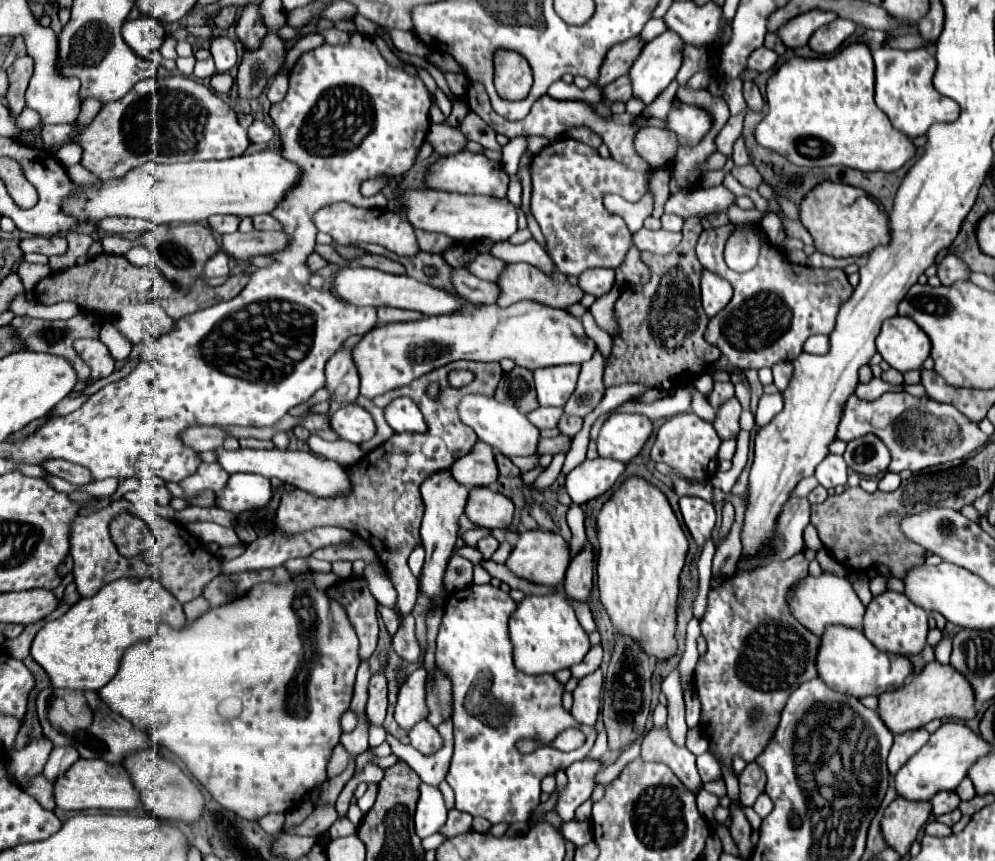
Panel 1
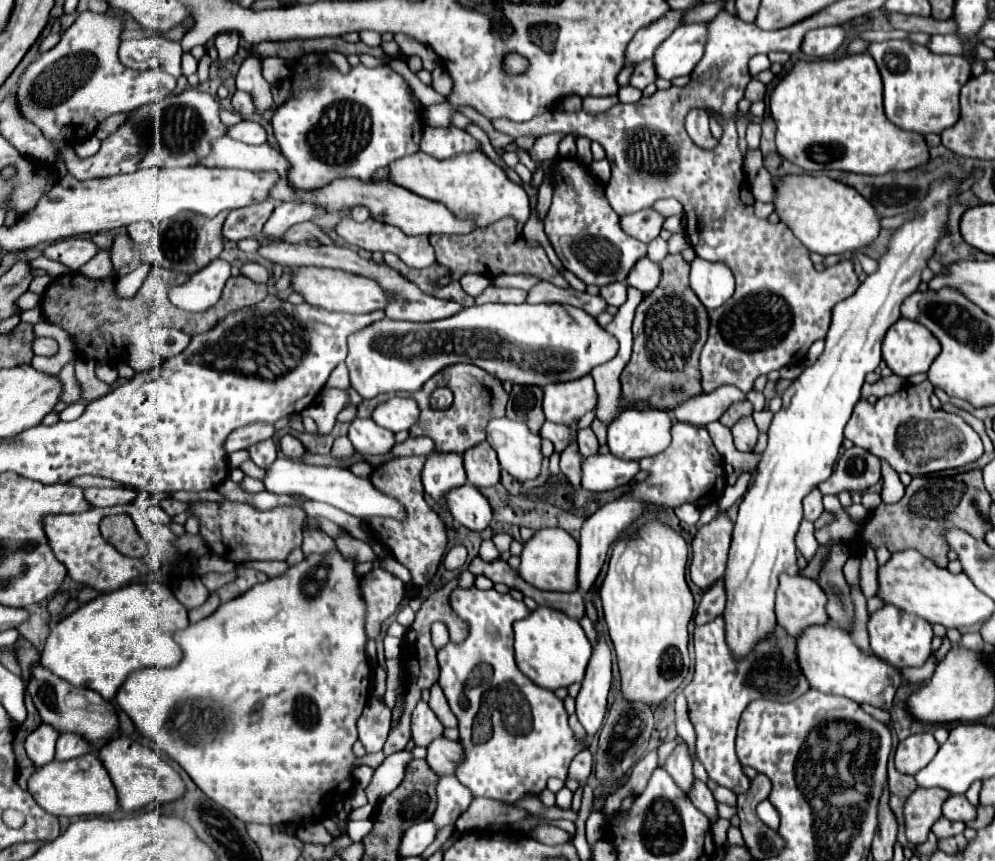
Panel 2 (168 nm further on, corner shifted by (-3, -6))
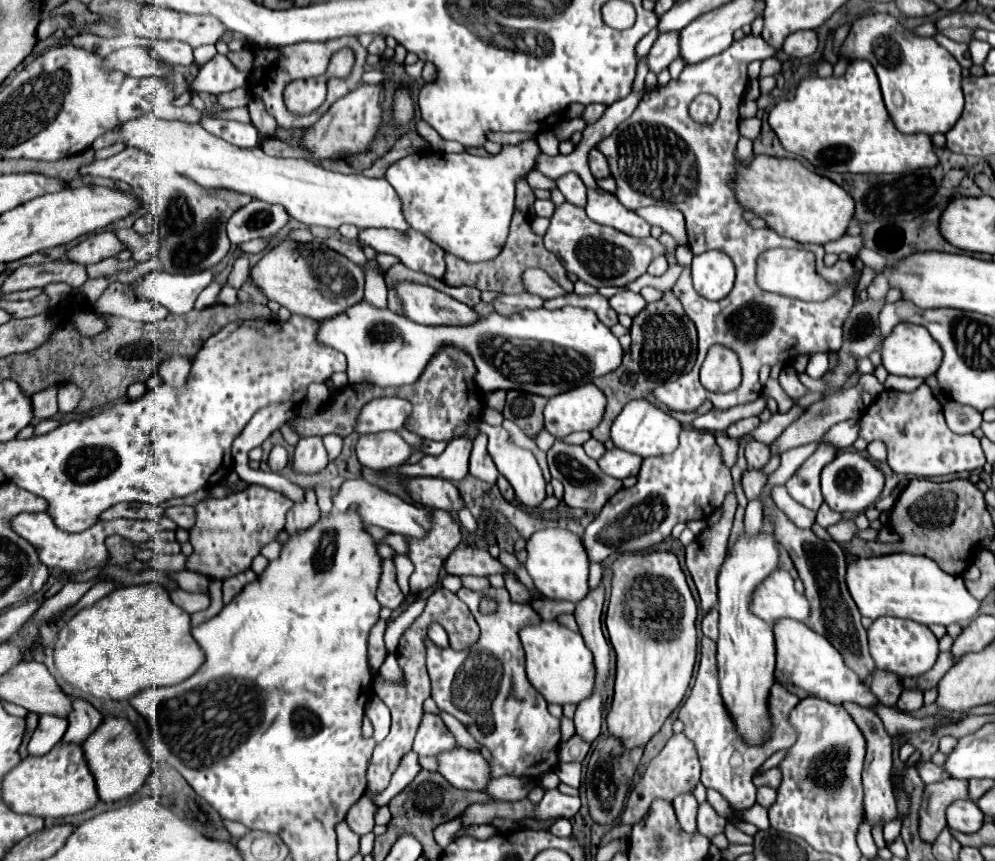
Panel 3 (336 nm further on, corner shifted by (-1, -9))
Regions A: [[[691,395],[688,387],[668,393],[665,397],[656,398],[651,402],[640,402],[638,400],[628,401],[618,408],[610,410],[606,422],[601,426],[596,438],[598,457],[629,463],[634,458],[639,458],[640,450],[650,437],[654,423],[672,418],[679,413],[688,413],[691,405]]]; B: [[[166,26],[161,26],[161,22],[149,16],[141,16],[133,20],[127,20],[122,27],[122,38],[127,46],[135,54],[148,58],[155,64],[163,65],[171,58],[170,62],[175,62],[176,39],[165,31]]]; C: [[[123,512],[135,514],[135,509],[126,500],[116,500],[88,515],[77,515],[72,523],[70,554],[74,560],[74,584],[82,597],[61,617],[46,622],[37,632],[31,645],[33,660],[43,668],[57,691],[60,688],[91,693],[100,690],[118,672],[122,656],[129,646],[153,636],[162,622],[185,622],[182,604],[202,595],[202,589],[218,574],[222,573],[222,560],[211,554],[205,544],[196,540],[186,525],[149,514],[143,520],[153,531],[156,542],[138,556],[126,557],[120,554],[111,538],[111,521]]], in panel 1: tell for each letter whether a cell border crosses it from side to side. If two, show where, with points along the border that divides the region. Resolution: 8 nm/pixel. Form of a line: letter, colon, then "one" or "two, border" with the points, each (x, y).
A: two, border (609, 414), (620, 412), (641, 413), (653, 423)
B: two, border (167, 34), (159, 49), (159, 53), (165, 60)
C: two, border (82, 597), (93, 595), (104, 584), (120, 577), (149, 576), (156, 579), (181, 604)

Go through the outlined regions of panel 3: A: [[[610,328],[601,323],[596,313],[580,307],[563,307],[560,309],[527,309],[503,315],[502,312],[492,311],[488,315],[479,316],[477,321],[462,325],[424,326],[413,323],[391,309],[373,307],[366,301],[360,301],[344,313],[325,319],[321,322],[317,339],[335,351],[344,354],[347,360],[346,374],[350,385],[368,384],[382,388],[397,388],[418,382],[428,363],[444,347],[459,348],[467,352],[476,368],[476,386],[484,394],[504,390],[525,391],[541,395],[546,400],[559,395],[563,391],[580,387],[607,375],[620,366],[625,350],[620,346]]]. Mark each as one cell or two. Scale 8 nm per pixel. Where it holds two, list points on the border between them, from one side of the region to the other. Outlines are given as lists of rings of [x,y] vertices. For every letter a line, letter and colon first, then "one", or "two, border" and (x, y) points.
A: one

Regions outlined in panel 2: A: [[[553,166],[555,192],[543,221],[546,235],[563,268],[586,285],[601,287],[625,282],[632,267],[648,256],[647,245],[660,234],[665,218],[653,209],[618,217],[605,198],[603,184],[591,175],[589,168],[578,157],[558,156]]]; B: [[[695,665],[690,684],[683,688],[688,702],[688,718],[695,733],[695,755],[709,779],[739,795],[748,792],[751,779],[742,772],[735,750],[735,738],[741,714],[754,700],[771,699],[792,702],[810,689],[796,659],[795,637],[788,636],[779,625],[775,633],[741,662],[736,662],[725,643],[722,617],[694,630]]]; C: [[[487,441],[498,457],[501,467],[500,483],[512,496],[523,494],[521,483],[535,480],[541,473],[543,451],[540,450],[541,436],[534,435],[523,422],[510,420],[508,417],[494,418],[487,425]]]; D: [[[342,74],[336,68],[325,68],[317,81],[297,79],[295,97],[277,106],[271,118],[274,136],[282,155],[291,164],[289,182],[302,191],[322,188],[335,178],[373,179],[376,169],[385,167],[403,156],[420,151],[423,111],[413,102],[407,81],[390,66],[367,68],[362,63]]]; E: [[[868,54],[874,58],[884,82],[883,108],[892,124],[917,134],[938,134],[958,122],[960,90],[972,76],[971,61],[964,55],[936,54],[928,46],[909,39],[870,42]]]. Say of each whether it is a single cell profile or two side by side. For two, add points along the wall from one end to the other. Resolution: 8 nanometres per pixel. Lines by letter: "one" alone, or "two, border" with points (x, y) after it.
A: two, border (620, 217), (619, 225), (627, 233), (647, 244)
B: one
C: two, border (501, 471), (504, 470), (512, 478), (521, 482)
D: one
E: one

